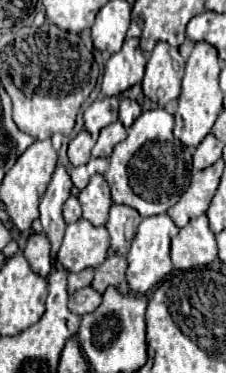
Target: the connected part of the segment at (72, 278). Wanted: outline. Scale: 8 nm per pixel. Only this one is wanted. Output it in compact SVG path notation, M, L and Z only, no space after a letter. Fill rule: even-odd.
M84 269L80 273L70 273L68 275L68 293L72 295L76 289L88 287L92 283L92 277L94 277L94 269Z

